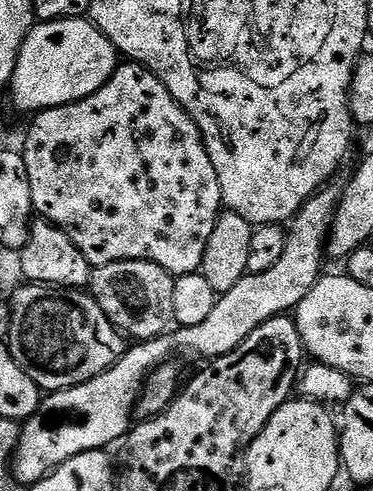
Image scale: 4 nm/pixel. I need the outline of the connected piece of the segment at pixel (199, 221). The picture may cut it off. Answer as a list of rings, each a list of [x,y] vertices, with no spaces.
[[[123,63],[115,70],[115,74],[107,80],[107,84],[101,86],[93,95],[89,95],[85,99],[81,99],[72,105],[62,105],[56,109],[45,109],[42,113],[34,114],[31,130],[27,133],[27,142],[21,146],[21,152],[25,159],[25,167],[29,171],[29,191],[33,195],[33,207],[35,213],[42,220],[56,225],[77,247],[77,251],[81,251],[81,255],[85,255],[85,259],[92,267],[96,265],[108,265],[109,263],[117,263],[118,261],[152,261],[160,265],[165,271],[169,271],[171,276],[184,277],[190,273],[198,273],[202,270],[203,260],[205,259],[205,247],[209,243],[209,235],[213,235],[213,227],[219,221],[219,215],[224,208],[223,196],[221,195],[221,183],[217,183],[217,171],[213,171],[213,159],[209,159],[207,148],[203,142],[203,137],[199,134],[199,128],[193,123],[193,119],[187,114],[183,108],[177,103],[177,99],[173,99],[173,95],[169,95],[169,91],[165,87],[165,83],[161,83],[161,79],[157,79],[157,75],[153,75],[145,66],[134,63]]]

